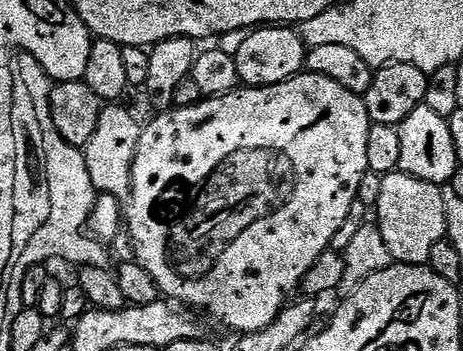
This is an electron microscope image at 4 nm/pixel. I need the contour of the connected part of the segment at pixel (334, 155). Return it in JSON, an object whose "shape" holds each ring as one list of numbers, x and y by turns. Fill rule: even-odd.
{"shape":[[303,71,301,74,293,76,291,80,285,80,284,82,273,84,267,88,239,86,235,88,234,91,224,94,223,96,203,98,192,106,184,106,183,108,171,107,169,110,159,111,157,115,153,117,153,120,143,127,142,133,140,134,139,145,136,146,135,160,132,162,130,194,128,203,124,208,124,224,130,227,126,228,128,229,129,240,131,244,134,245,135,261,153,278,154,285,158,288,159,293,161,293,163,297,169,298,179,305,189,306,191,309,203,308,212,319,219,320,226,328,235,328,235,333,238,334,264,330,264,326,271,324,271,322,282,313,282,309,286,307,288,301,291,299,292,293,290,293,290,291,292,291,293,288,297,289,299,287,304,273,318,261,322,252,329,249,332,237,336,235,336,230,340,230,340,226,344,226,344,218,348,218,348,210,352,210,352,202,358,198,360,178,364,178,364,174,371,171,372,168,372,164,370,164,370,131,372,131,370,115,366,109,366,101,363,97,352,94,352,90,344,90,344,86,340,86,340,82,332,82,332,78,324,78,320,74,312,74,308,71]]}

